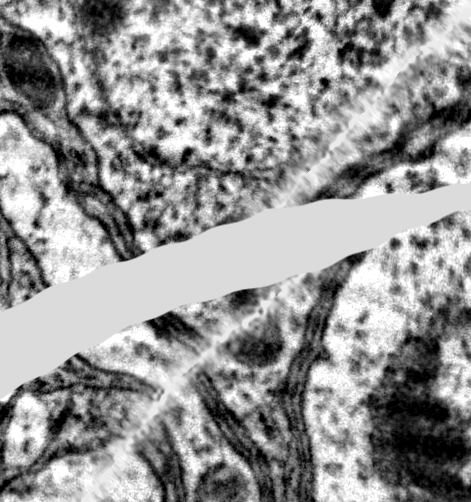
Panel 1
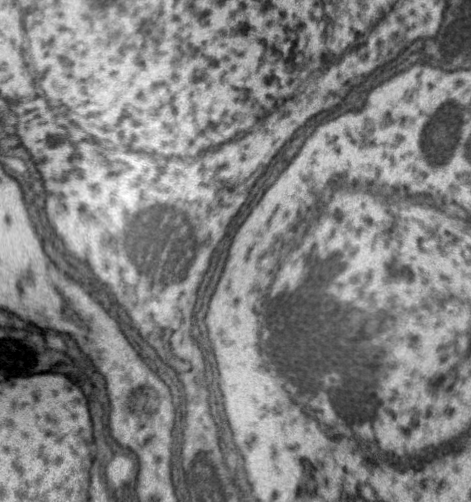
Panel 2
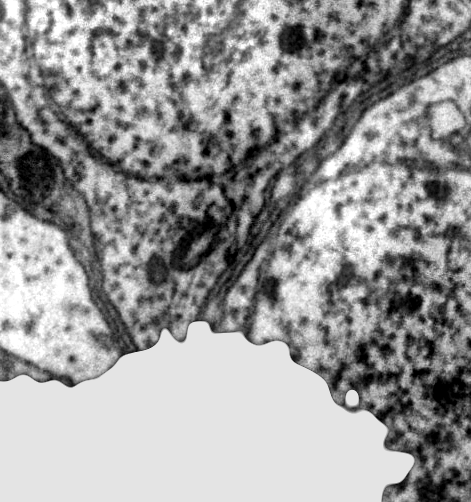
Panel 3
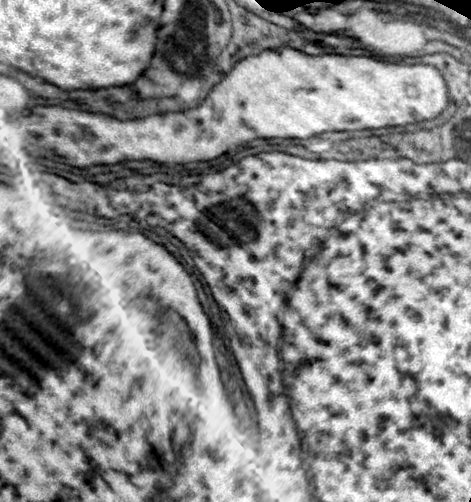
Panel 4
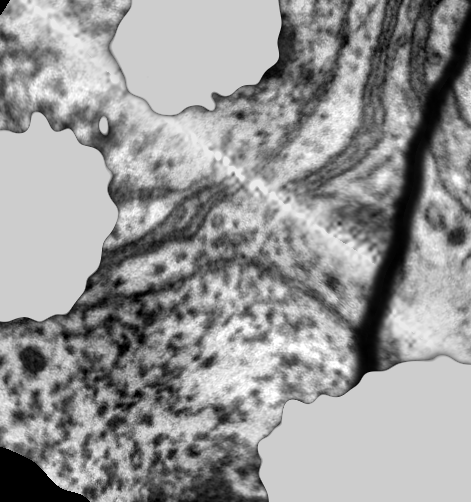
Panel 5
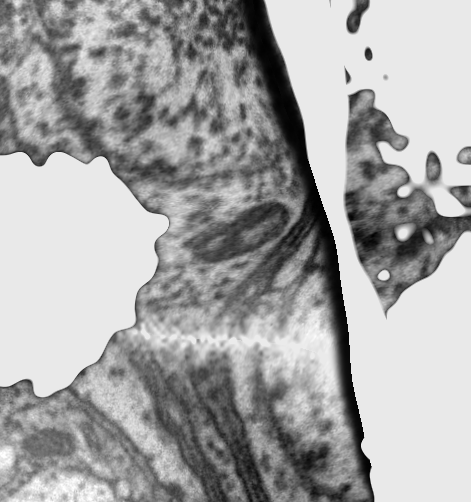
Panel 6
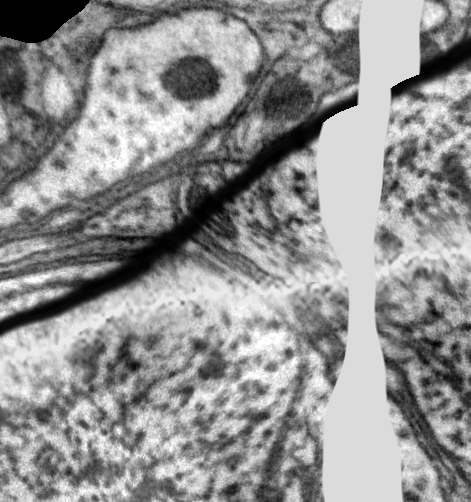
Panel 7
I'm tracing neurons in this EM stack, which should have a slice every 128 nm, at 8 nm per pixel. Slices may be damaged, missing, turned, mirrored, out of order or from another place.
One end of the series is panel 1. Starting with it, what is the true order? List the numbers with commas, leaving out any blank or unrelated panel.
1, 2, 4, 5, 3, 6, 7

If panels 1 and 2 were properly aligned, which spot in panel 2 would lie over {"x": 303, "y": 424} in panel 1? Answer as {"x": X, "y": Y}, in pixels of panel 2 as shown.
{"x": 214, "y": 339}

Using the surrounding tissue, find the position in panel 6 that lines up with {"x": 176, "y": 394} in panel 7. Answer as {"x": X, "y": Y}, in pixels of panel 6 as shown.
{"x": 425, "y": 215}

